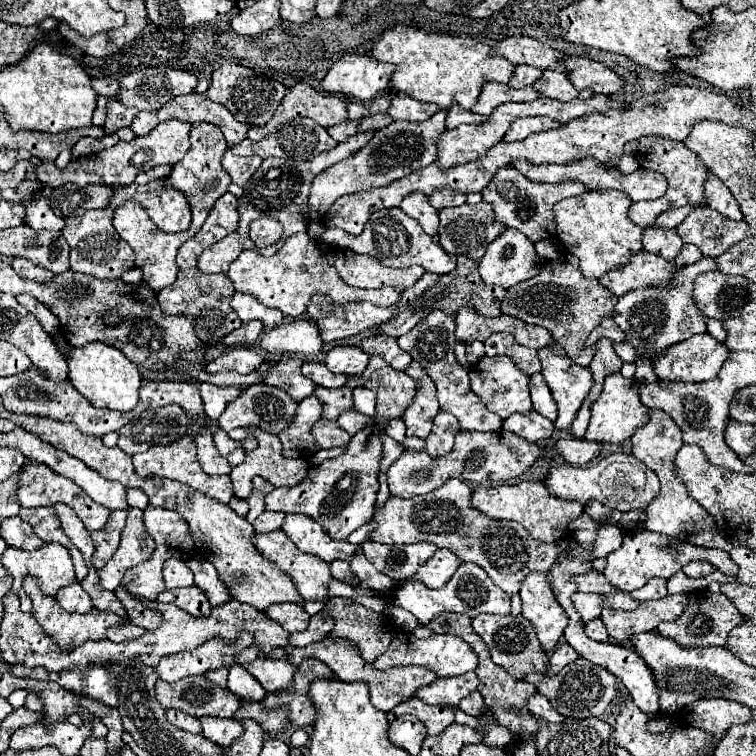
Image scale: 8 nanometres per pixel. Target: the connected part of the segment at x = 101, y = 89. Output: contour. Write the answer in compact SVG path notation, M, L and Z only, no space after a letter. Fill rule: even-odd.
M93 79L93 89L95 89L99 95L111 97L111 95L117 93L119 83L117 83L117 81L109 81L109 79Z

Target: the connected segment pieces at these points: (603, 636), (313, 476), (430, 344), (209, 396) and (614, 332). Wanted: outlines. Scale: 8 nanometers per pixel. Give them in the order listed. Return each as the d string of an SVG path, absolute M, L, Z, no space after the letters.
M601 619L591 621L589 625L585 625L585 633L587 633L587 637L593 639L593 641L601 641L601 643L607 643L607 641L609 641L609 633L607 633L605 625L601 623Z
M369 417L367 427L351 437L343 455L335 459L325 459L321 465L311 467L307 481L303 481L301 485L273 489L265 497L265 509L309 515L325 529L325 533L329 533L329 537L347 539L355 529L373 519L375 499L379 491L377 473L383 459L383 433L385 431L379 419Z
M435 309L423 321L419 321L409 333L397 339L399 347L407 351L415 361L425 365L427 373L433 377L437 387L437 399L441 411L447 411L457 417L461 429L465 431L497 431L503 425L503 419L497 413L489 411L483 401L469 387L469 371L461 367L455 359L455 315L445 313L443 309Z
M201 383L199 389L201 389L203 403L205 403L205 413L213 421L219 419L219 415L225 411L225 407L245 391L243 387L231 387L231 385L219 387L219 385L211 385L211 383Z
M605 317L597 329L591 331L589 339L585 341L585 347L593 347L601 337L609 337L611 341L623 341L623 331L615 325L613 317Z

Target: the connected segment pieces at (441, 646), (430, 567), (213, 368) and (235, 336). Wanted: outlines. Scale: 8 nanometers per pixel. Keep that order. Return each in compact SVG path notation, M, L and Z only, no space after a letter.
M401 633L389 645L389 649L373 663L375 669L389 669L397 665L421 665L437 673L437 677L455 677L477 669L475 651L455 635L433 635L429 639L417 639L411 633Z
M437 549L437 553L425 565L421 565L415 579L437 589L437 587L443 587L451 579L451 575L455 573L455 569L459 565L461 565L461 561L457 559L457 555L453 551Z
M233 349L233 351L209 361L207 371L209 373L237 371L241 375L247 375L247 373L253 373L261 363L263 363L263 359L255 351L251 351L251 349Z
M249 321L245 325L241 325L239 329L235 329L233 333L229 333L225 339L223 339L223 345L231 347L231 345L253 345L261 333L263 325L261 321Z

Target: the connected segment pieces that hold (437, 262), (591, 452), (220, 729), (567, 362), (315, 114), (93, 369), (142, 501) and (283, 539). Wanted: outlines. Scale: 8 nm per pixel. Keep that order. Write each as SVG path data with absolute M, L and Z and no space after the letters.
M397 207L375 211L369 217L361 235L349 235L343 229L325 229L325 233L321 235L321 241L327 245L333 245L333 247L351 249L355 253L363 253L363 255L367 253L367 255L375 257L381 265L395 267L395 269L407 269L413 265L421 265L425 271L439 273L439 275L451 273L455 269L455 261L441 249L437 239L427 235L415 219L411 219Z
M559 439L555 441L555 449L567 463L585 465L599 455L601 443L591 443L587 439Z
M201 717L201 727L203 727L203 735L215 743L219 743L221 747L229 747L235 739L239 739L245 729L241 725L241 721L235 719L215 719L215 717Z
M557 343L541 349L539 359L543 365L541 375L545 377L559 407L555 427L569 429L593 385L591 371L587 367L579 367L573 359L569 359Z
M297 83L295 87L287 89L287 95L283 97L283 105L295 105L295 119L309 117L321 127L333 127L337 123L343 123L347 119L345 103L345 97L321 95L305 83Z
M89 343L85 347L75 347L73 357L67 359L69 363L69 379L73 387L89 399L91 405L99 409L115 409L115 411L131 411L139 401L139 387L141 387L141 373L131 361L115 347L105 343Z
M129 489L127 491L127 503L129 503L129 507L139 507L139 509L145 509L149 505L147 495L141 489Z
M273 531L273 533L265 533L265 535L257 535L257 549L269 557L275 565L279 565L279 569L283 569L285 573L289 573L289 577L293 579L297 591L301 593L301 597L305 601L325 601L327 593L329 593L329 583L333 581L333 575L329 571L329 563L325 563L323 559L311 555L311 553L303 553L299 551L293 541L287 537L285 531Z

